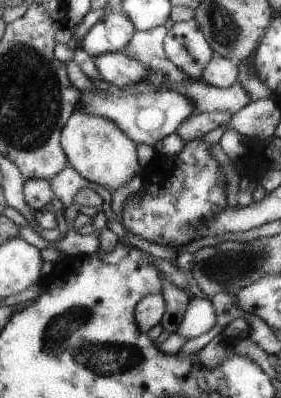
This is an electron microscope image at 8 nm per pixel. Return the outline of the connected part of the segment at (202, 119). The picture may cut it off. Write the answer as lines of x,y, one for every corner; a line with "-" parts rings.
226,111
192,113
182,120
174,133
178,134
184,143
200,139
204,134
219,126
227,126
233,114

